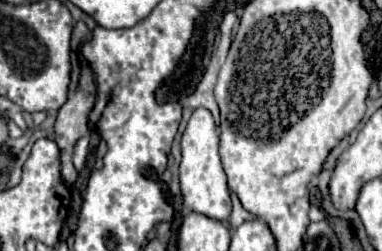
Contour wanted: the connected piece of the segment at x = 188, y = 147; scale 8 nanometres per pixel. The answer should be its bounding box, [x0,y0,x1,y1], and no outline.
[179,108,231,220]

